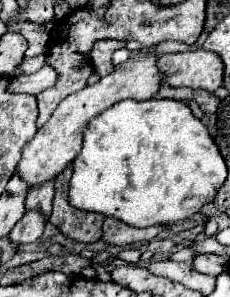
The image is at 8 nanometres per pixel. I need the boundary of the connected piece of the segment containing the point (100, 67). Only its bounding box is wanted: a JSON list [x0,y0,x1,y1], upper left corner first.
[92,41,124,75]

